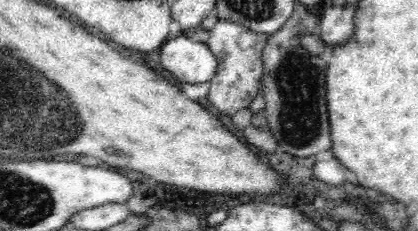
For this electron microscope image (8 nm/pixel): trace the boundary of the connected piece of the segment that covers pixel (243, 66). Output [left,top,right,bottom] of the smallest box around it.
[205,19,268,117]

